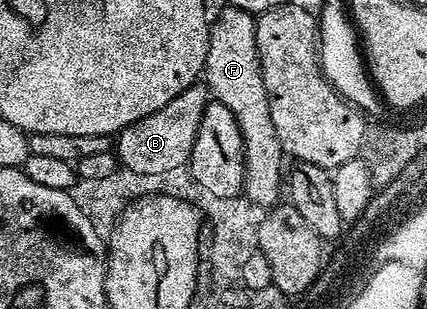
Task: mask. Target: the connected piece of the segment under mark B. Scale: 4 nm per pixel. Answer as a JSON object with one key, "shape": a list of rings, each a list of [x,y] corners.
{"shape":[[[195,84],[168,100],[164,108],[156,108],[156,112],[144,116],[133,126],[125,126],[116,138],[117,161],[122,161],[120,163],[125,169],[141,174],[169,172],[171,168],[186,166],[196,144],[196,132],[200,132],[200,120],[204,120],[204,112],[210,101],[210,87]]]}

